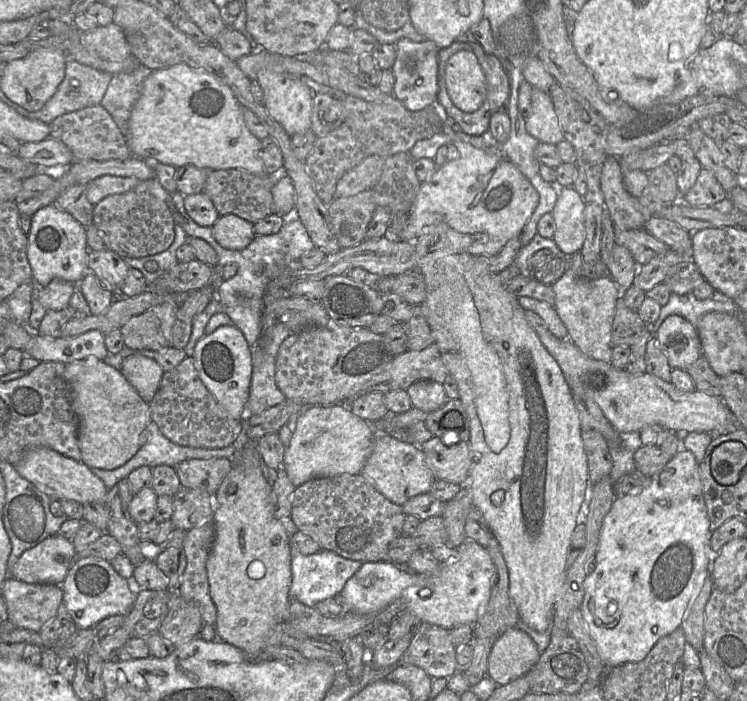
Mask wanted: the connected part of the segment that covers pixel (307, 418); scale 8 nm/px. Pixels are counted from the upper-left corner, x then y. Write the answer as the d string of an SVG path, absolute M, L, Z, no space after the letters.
M344 403L306 407L294 419L292 427L293 435L285 449L282 467L295 488L314 478L332 477L342 474L357 475L361 473L376 438L376 432L372 424L354 415Z

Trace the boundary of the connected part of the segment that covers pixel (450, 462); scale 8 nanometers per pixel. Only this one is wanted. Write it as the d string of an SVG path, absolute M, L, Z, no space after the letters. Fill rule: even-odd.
M433 436L419 447L436 480L466 484L472 464L468 442L446 445L441 438Z

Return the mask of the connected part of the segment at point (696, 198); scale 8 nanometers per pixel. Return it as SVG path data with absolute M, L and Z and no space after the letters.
M702 167L694 186L686 194L680 195L679 201L684 201L692 207L710 208L727 196L713 172Z

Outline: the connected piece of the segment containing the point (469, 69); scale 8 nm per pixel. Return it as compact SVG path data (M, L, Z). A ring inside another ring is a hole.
M461 50L448 59L445 83L451 101L461 111L473 113L484 103L486 78L472 51Z

